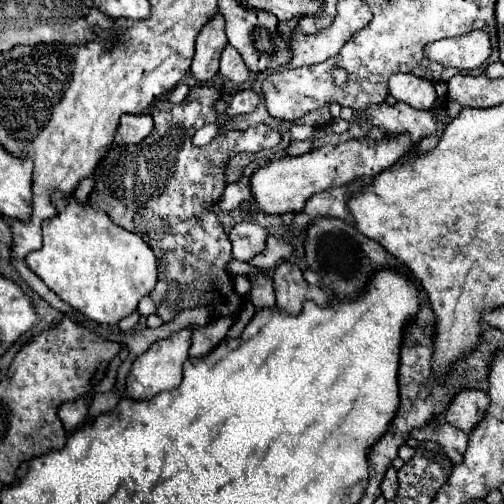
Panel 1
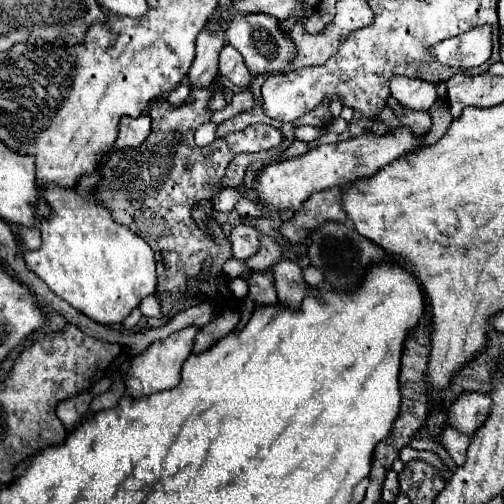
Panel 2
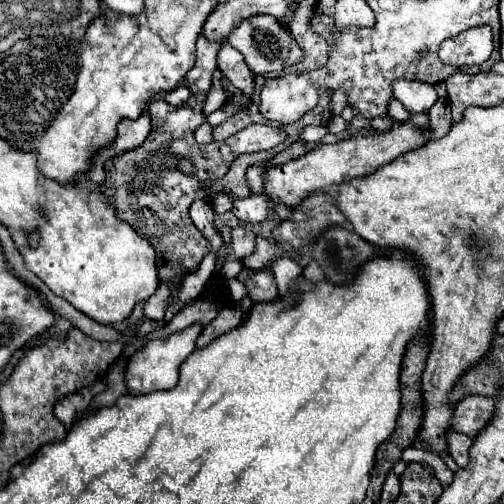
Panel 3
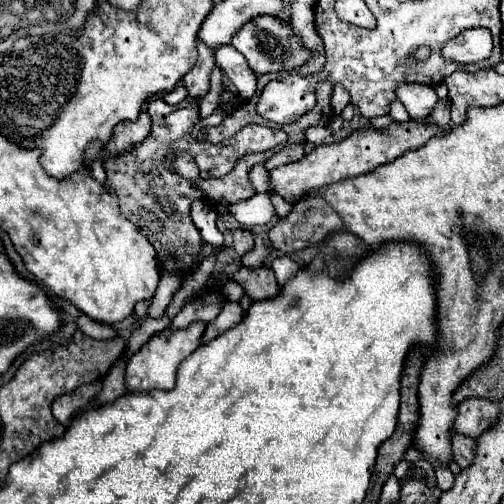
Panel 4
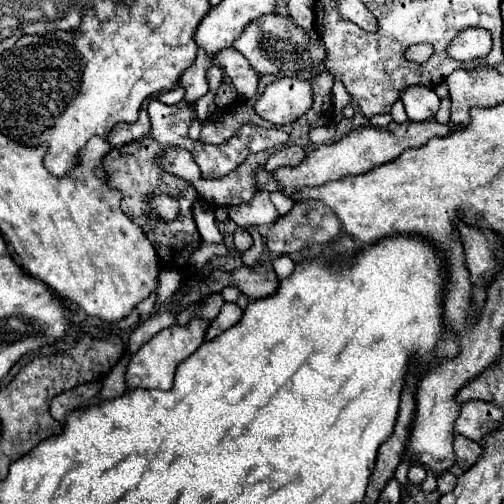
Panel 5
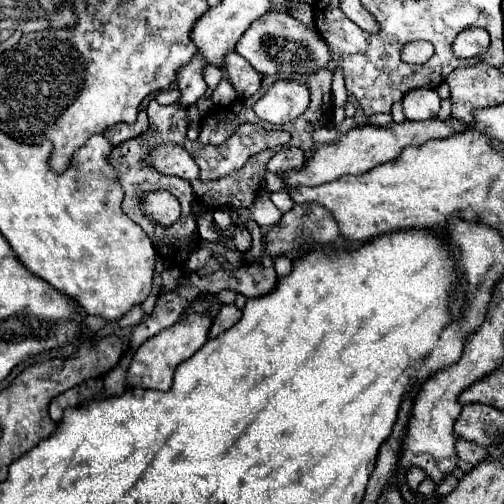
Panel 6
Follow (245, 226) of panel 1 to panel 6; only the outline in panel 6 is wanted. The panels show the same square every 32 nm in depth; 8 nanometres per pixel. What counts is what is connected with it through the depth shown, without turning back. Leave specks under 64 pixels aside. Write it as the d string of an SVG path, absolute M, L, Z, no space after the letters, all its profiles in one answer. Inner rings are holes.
M236 228L234 230L234 246L238 252L246 252L252 246L252 238L246 228Z

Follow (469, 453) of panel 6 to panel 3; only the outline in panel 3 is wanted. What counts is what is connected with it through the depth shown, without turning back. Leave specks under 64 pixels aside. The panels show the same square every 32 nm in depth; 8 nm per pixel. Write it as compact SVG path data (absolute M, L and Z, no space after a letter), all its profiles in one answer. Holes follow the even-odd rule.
M448 430L446 432L446 444L448 444L448 452L454 458L454 462L464 468L468 462L468 448L472 446L472 438L458 434L456 430Z

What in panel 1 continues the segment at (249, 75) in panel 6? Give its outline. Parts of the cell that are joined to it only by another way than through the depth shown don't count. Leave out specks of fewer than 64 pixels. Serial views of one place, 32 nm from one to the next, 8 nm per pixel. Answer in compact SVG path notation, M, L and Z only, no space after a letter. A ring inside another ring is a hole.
M230 44L222 50L220 56L220 70L218 70L224 78L232 80L234 84L244 84L248 80L248 68L242 60L242 56L238 54L236 48L232 48Z

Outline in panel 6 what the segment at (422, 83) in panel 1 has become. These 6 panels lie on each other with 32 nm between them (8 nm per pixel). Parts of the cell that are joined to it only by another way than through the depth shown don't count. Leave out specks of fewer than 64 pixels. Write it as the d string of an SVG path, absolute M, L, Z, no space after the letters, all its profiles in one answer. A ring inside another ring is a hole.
M414 88L412 92L406 92L402 98L402 104L408 120L436 118L440 110L440 98L430 88Z

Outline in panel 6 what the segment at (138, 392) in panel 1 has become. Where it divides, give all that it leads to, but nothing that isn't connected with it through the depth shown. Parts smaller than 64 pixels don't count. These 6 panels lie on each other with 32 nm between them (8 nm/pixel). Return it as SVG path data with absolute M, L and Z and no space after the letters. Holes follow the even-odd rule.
M222 290L218 296L208 296L204 300L196 300L186 308L186 318L178 320L174 326L158 332L156 336L152 336L150 340L146 340L134 354L132 364L128 368L126 374L126 382L130 388L134 386L142 386L142 388L154 388L154 390L168 390L172 386L172 378L174 378L174 370L180 362L188 360L196 350L202 348L202 344L208 340L208 330L212 324L212 318L206 316L206 308L210 302L214 302L214 298L218 298L222 304L234 302L236 300L236 292L234 290Z

